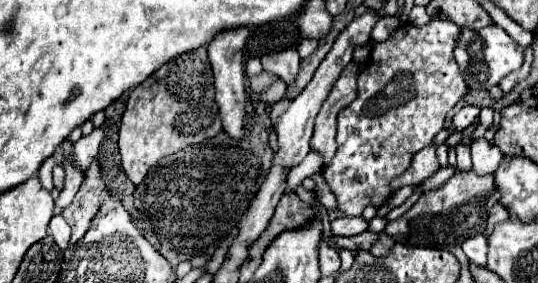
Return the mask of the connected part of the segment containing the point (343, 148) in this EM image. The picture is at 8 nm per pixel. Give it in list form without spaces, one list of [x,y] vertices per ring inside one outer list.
[[[432,19],[424,27],[400,25],[388,41],[372,45],[368,67],[358,73],[358,97],[338,113],[338,151],[332,165],[322,173],[330,191],[336,195],[338,211],[344,215],[362,215],[366,205],[382,207],[392,193],[388,187],[390,179],[402,175],[410,167],[414,153],[432,143],[434,135],[444,127],[446,113],[466,95],[468,85],[464,85],[464,79],[460,77],[452,53],[458,33],[458,25]]]

